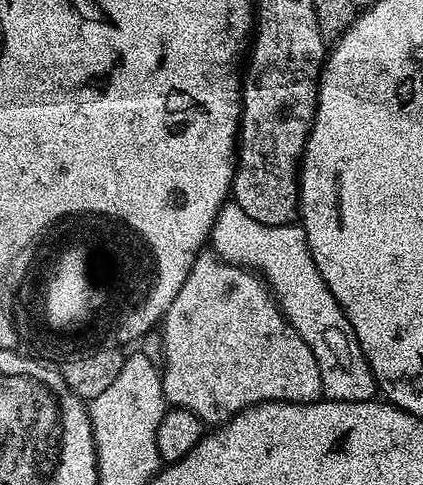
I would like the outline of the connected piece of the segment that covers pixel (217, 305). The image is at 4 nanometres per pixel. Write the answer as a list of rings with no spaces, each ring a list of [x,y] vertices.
[[[202,251],[197,254],[183,287],[179,287],[179,295],[175,295],[175,299],[171,301],[171,307],[167,307],[165,316],[159,322],[159,336],[161,338],[160,356],[165,357],[165,365],[163,361],[161,369],[161,387],[165,392],[166,402],[173,407],[190,409],[201,422],[209,424],[210,421],[210,426],[220,426],[222,423],[230,421],[235,414],[242,413],[252,405],[261,405],[264,401],[293,401],[296,405],[309,405],[313,401],[322,400],[323,382],[319,363],[315,359],[311,347],[307,347],[307,343],[303,343],[299,331],[295,331],[293,324],[281,314],[281,309],[269,286],[254,270],[240,265],[231,265],[212,252]]]

